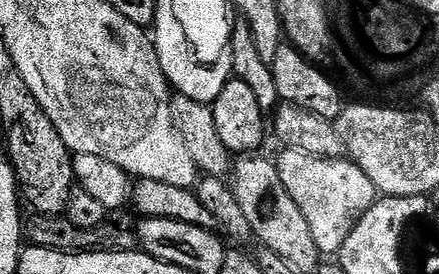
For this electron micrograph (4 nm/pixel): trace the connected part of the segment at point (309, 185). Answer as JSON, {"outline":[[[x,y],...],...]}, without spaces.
{"outline":[[[282,149],[275,161],[279,180],[283,180],[283,188],[287,188],[287,196],[299,204],[299,212],[303,212],[307,225],[311,228],[311,236],[315,236],[315,244],[322,255],[336,255],[343,248],[343,240],[351,236],[355,224],[377,201],[379,192],[371,180],[367,180],[367,172],[359,168],[348,157],[320,158],[302,150]]]}

